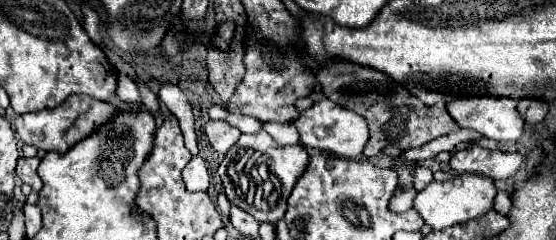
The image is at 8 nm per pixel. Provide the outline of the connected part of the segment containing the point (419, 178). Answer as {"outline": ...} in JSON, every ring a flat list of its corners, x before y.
{"outline":[[417,165,415,171,413,171,413,185,417,191,421,191,425,185,429,185,433,181,433,171,423,167,423,165]]}

